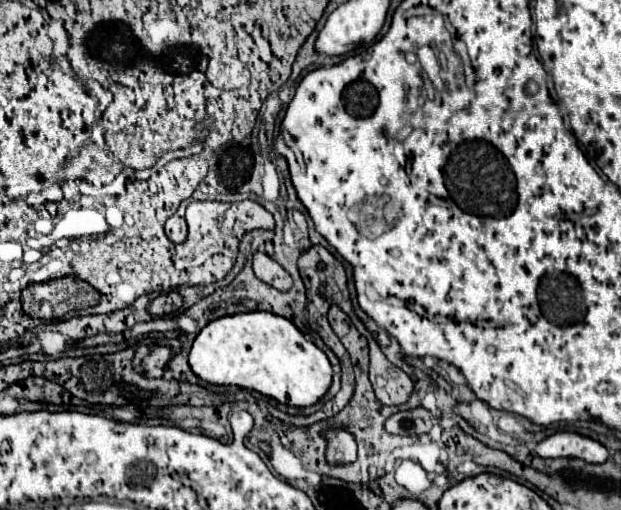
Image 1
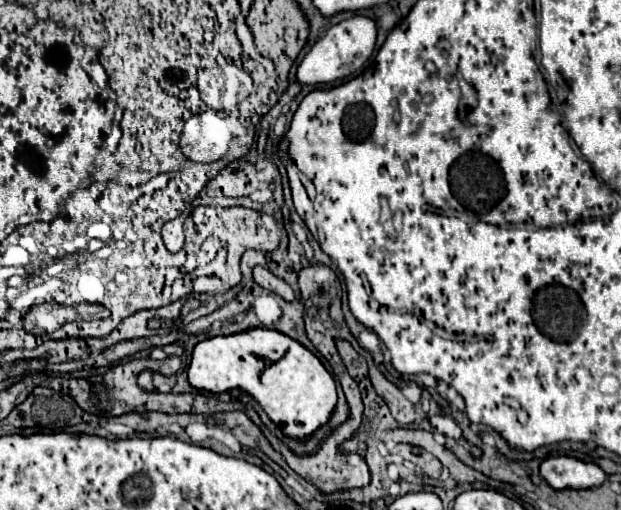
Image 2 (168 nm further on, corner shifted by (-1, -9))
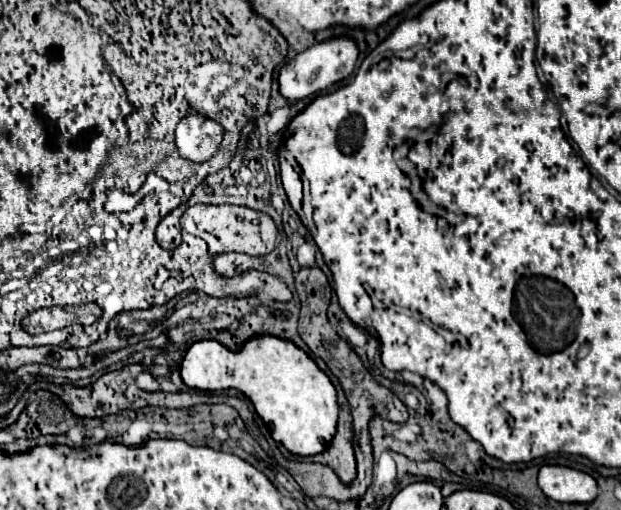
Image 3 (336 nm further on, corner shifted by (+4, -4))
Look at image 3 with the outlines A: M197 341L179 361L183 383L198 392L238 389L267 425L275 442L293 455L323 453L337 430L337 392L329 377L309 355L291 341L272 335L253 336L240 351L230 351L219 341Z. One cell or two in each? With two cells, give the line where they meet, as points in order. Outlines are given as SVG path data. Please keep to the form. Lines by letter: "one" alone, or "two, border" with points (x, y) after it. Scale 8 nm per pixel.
A: one

